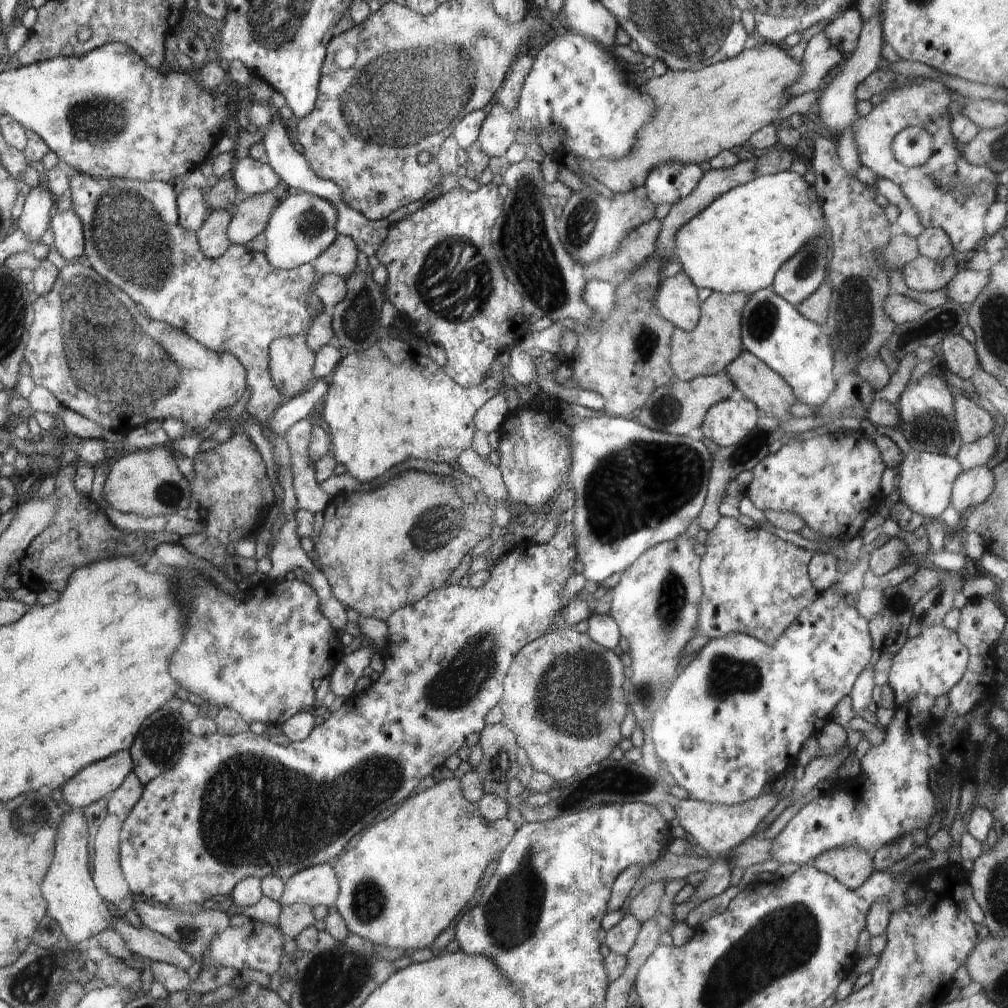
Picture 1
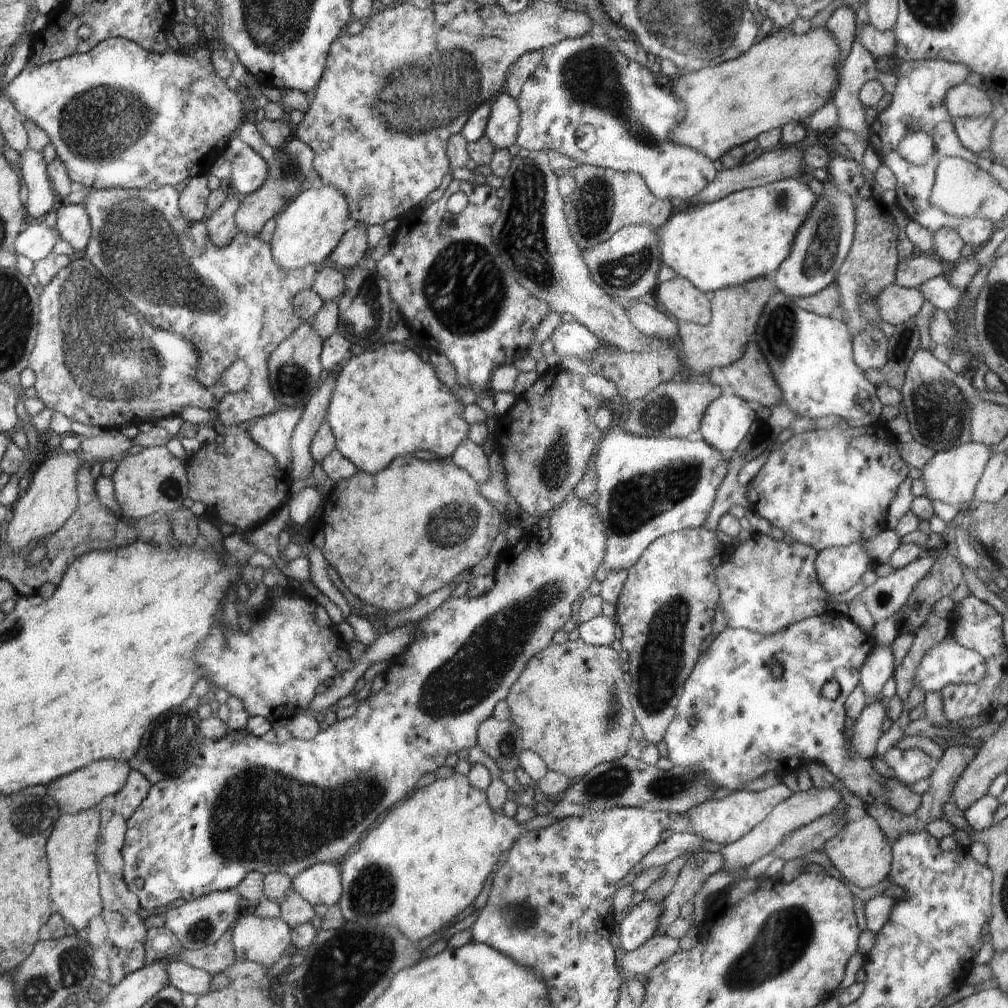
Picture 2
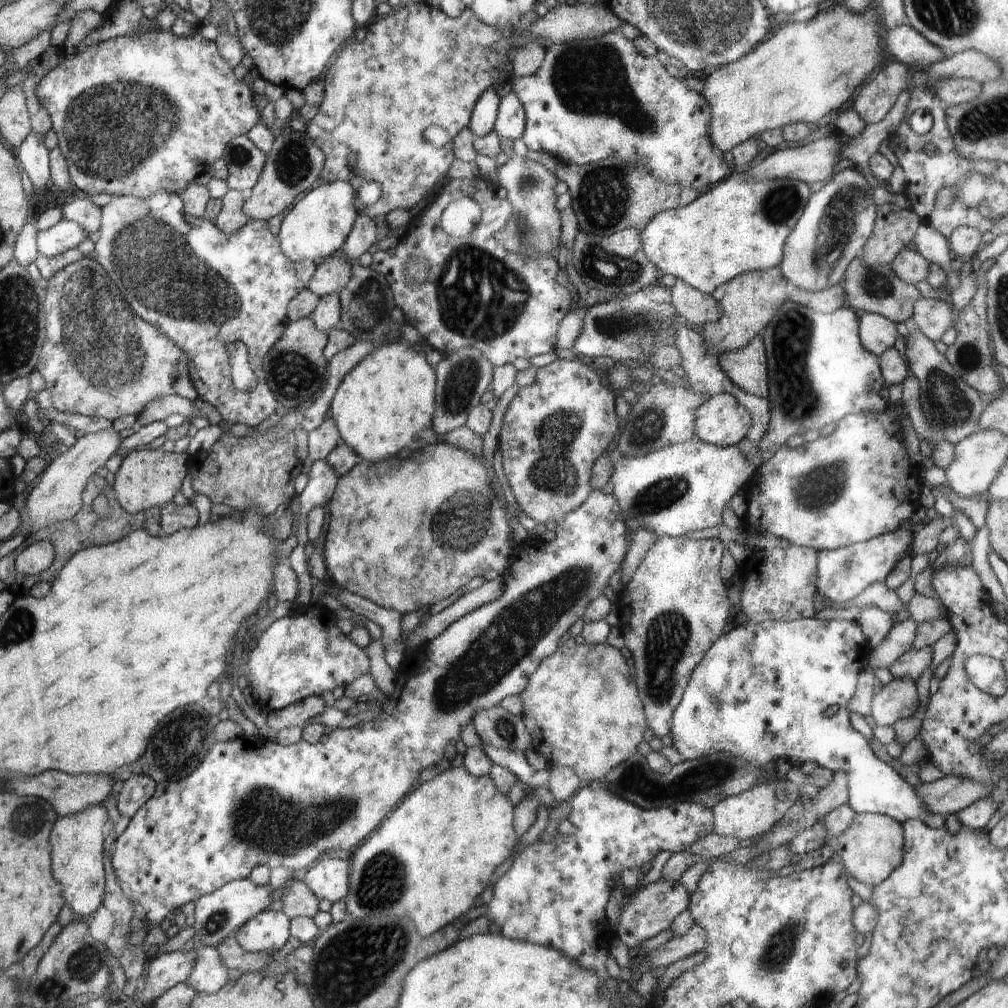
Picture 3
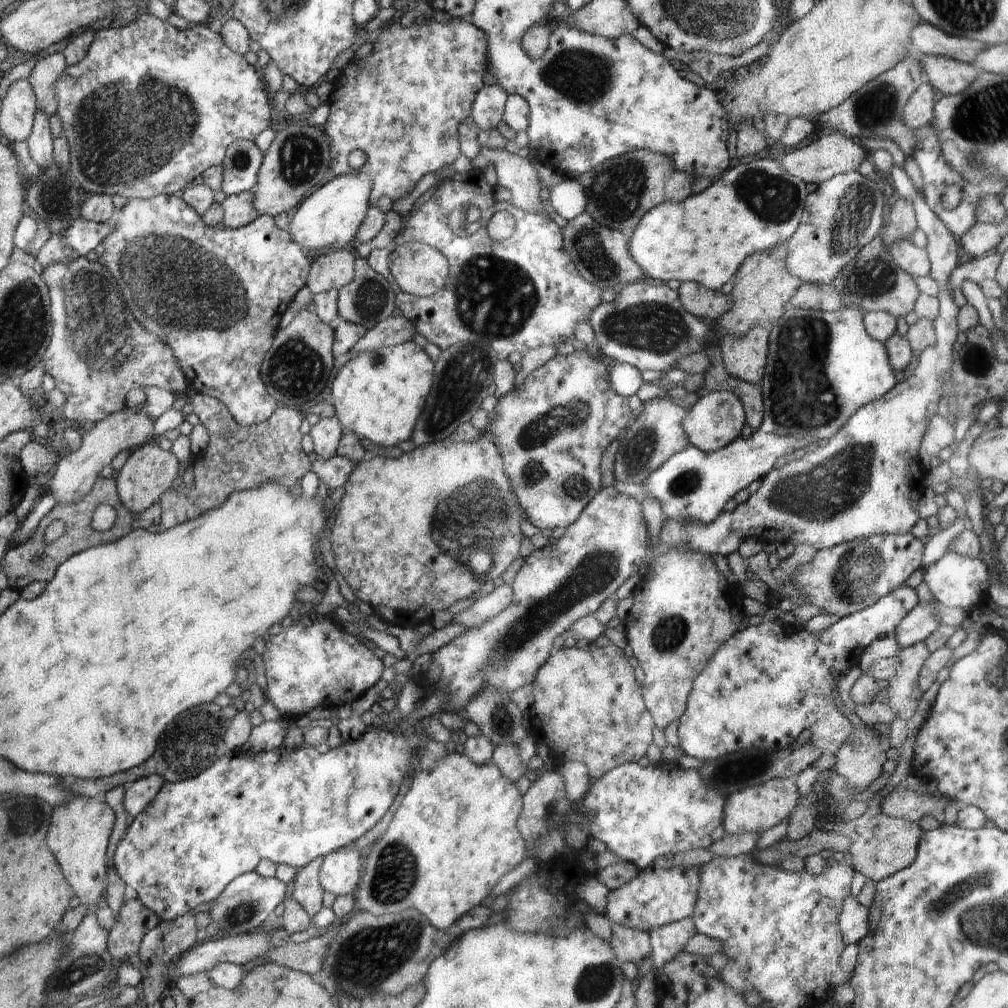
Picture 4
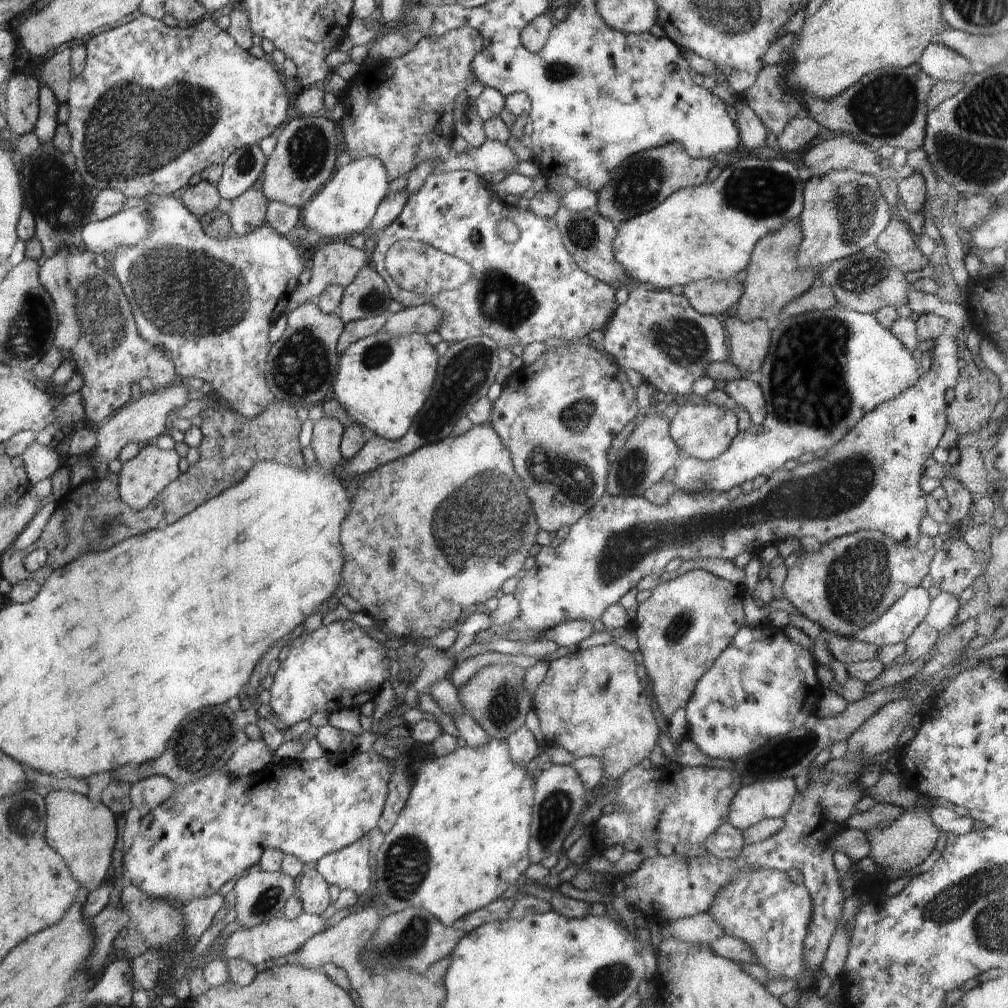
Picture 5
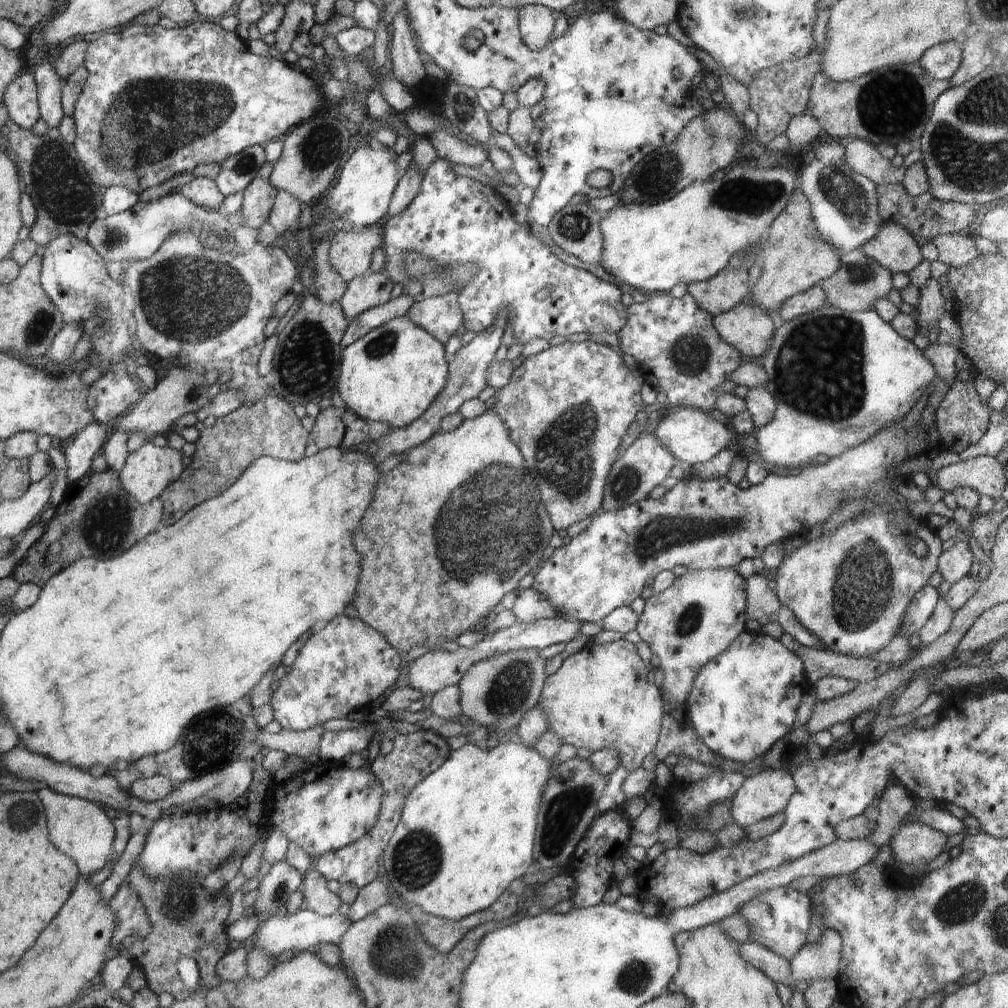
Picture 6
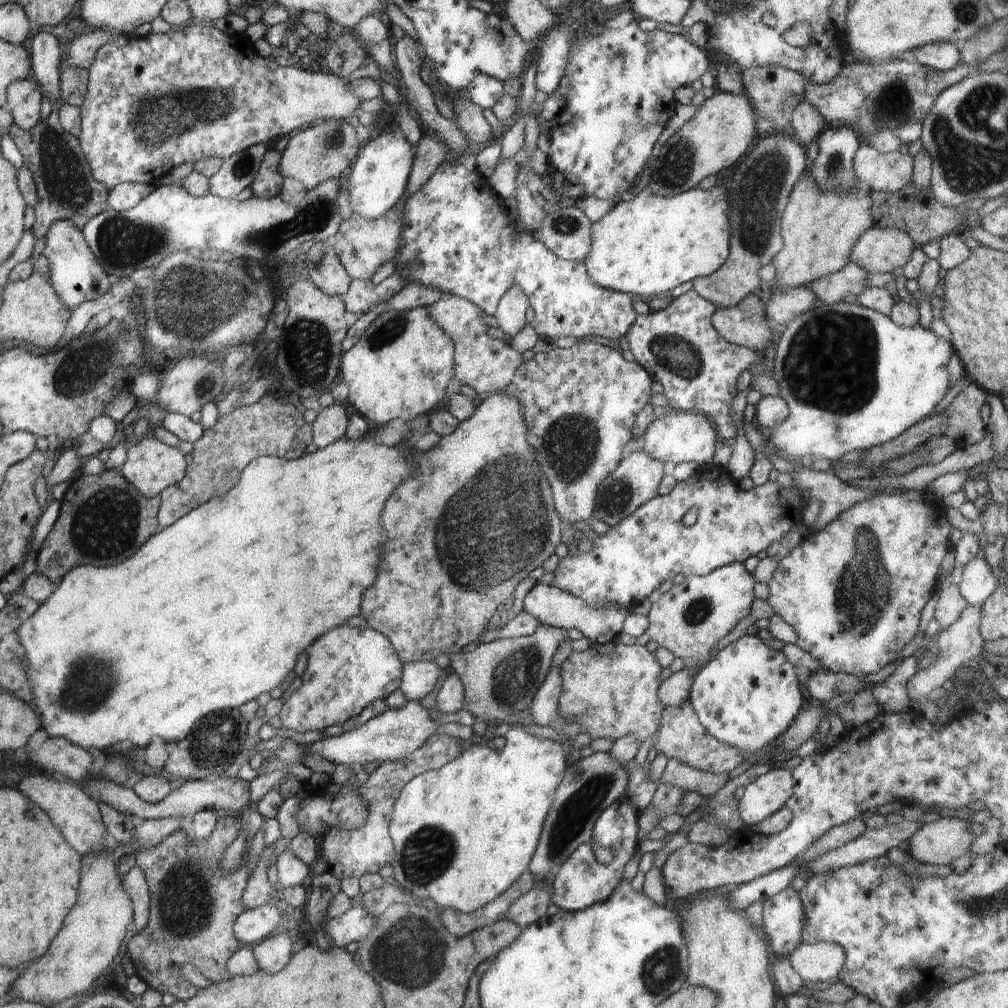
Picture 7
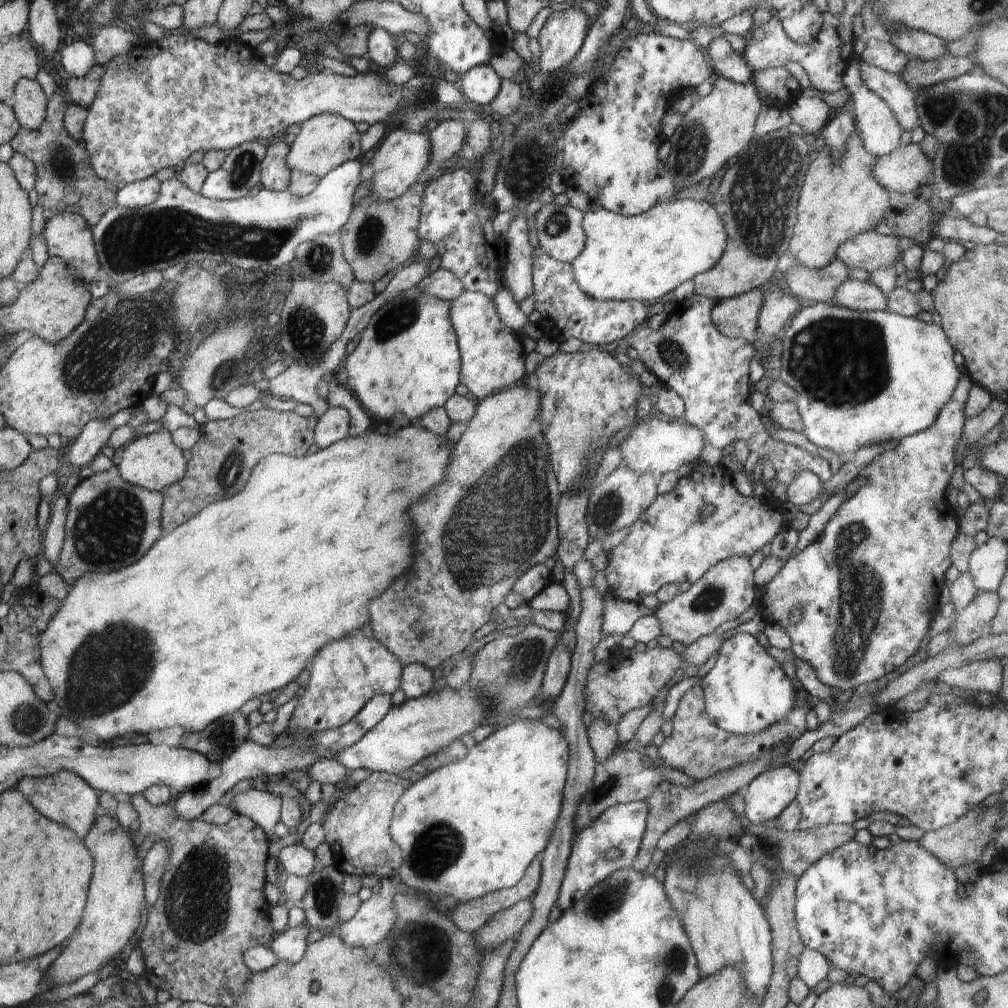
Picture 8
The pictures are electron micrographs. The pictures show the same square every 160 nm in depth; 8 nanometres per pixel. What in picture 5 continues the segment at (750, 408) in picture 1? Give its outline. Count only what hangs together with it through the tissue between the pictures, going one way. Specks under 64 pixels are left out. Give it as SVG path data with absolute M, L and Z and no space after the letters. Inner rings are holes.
M680 403L678 413L670 421L670 434L682 455L699 460L711 460L721 456L739 434L735 410L726 406Z

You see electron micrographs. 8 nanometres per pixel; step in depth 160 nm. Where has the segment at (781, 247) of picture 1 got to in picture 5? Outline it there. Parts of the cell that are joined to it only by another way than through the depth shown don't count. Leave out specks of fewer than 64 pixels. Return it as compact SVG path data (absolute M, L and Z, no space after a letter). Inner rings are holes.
M740 158L710 184L682 188L656 208L622 222L613 244L614 258L632 278L661 291L703 279L732 280L748 267L758 240L788 220L799 220L803 192L804 182L794 164Z

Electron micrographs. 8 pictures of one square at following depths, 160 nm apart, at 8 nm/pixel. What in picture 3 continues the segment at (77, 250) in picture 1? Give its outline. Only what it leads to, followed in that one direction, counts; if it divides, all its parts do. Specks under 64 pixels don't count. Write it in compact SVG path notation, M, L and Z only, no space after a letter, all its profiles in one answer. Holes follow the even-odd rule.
M76 198L61 208L63 219L81 225L86 238L94 238L100 229L102 210L90 198Z

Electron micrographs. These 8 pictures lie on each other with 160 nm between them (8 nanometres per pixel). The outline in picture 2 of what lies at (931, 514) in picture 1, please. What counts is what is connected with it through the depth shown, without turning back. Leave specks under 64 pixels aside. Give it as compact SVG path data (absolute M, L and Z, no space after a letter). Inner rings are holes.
M974 441L958 448L935 453L932 460L922 468L920 478L925 487L924 497L928 498L930 502L940 500L948 506L966 507L967 503L974 499L974 488L978 486L982 470L986 468L991 457L992 448Z

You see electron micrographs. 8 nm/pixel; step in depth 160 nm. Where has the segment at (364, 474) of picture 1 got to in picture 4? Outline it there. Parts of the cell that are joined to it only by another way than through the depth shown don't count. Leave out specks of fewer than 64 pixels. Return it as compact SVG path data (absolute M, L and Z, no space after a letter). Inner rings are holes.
M413 341L372 352L362 352L338 372L337 379L330 386L328 399L332 403L341 428L348 428L360 440L368 440L384 448L407 446L408 441L413 438L421 412L425 409L430 386L432 386L432 374L434 374L432 360Z

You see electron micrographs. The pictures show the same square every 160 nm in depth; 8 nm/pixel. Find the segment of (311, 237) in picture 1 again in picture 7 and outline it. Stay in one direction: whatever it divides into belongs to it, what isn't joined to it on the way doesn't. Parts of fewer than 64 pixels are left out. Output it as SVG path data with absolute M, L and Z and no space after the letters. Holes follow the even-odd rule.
M391 131L379 134L366 142L358 160L344 178L344 191L348 190L350 206L354 213L369 219L377 219L392 208L407 190L408 176L413 172L417 148L408 142L402 132Z

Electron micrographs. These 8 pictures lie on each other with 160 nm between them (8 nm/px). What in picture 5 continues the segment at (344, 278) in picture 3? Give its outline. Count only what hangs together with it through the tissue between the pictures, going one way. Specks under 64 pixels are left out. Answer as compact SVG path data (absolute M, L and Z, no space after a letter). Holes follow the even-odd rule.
M345 241L328 242L318 252L311 254L312 276L306 285L297 288L290 296L283 314L295 310L313 296L320 296L328 286L348 287L356 277L358 270L368 265L365 250L359 250Z

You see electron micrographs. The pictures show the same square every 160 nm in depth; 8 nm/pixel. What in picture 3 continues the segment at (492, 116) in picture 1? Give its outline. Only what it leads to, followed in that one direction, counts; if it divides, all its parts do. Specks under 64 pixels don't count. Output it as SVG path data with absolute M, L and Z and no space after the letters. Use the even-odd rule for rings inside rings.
M511 91L500 98L498 115L494 122L493 131L499 138L515 141L522 137L526 127L525 111L518 96Z

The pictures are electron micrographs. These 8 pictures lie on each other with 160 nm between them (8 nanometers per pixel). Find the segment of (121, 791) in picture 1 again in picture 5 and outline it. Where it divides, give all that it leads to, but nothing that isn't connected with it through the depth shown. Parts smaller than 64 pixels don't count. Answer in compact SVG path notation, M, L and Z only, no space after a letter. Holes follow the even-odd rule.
M155 775L146 780L140 780L132 784L129 791L131 808L140 812L142 817L155 810L170 794L174 792L175 786L166 776Z

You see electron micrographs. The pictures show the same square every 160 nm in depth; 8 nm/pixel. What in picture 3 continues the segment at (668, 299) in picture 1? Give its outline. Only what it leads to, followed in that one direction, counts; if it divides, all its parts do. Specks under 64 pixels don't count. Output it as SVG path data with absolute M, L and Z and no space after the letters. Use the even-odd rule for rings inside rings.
M677 279L674 286L669 289L674 312L683 318L687 325L714 323L722 317L722 308L718 301L681 279Z

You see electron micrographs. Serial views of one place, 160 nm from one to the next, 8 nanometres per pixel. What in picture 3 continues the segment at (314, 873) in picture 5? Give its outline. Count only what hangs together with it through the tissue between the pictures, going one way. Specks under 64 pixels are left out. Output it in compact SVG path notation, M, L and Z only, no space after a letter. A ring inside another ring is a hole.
M298 876L284 889L281 900L283 904L281 910L290 920L297 919L298 916L313 918L318 912L319 899Z

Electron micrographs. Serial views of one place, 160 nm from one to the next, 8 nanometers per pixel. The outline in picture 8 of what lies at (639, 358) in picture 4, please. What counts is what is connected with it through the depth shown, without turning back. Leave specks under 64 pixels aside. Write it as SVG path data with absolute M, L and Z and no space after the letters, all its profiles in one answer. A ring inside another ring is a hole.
M694 294L675 304L660 330L652 330L646 322L634 330L631 338L631 346L636 349L640 360L644 362L647 369L656 374L661 386L673 390L684 401L683 421L703 432L706 442L699 460L702 464L710 467L721 464L720 459L723 456L724 448L732 442L745 440L749 446L749 453L744 467L750 477L752 477L756 464L764 464L770 460L783 485L788 486L800 471L810 471L818 476L822 483L825 483L833 475L830 471L829 461L818 454L808 453L796 445L777 441L768 434L763 425L761 414L752 407L750 402L753 385L749 379L748 365L753 359L754 347L742 337L727 337L718 332L711 319L711 310L714 305L713 299Z

